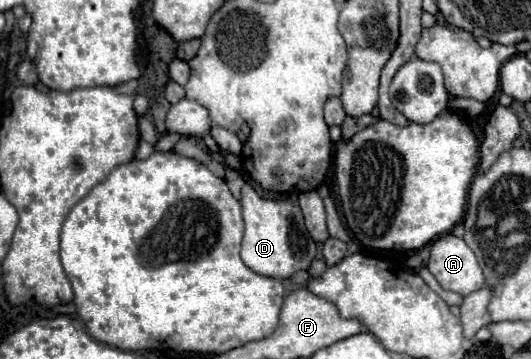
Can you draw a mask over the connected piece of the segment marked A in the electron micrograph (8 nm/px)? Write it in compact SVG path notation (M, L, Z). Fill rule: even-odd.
M452 233L436 239L428 269L438 279L442 289L454 291L462 297L484 287L484 275L472 249Z

